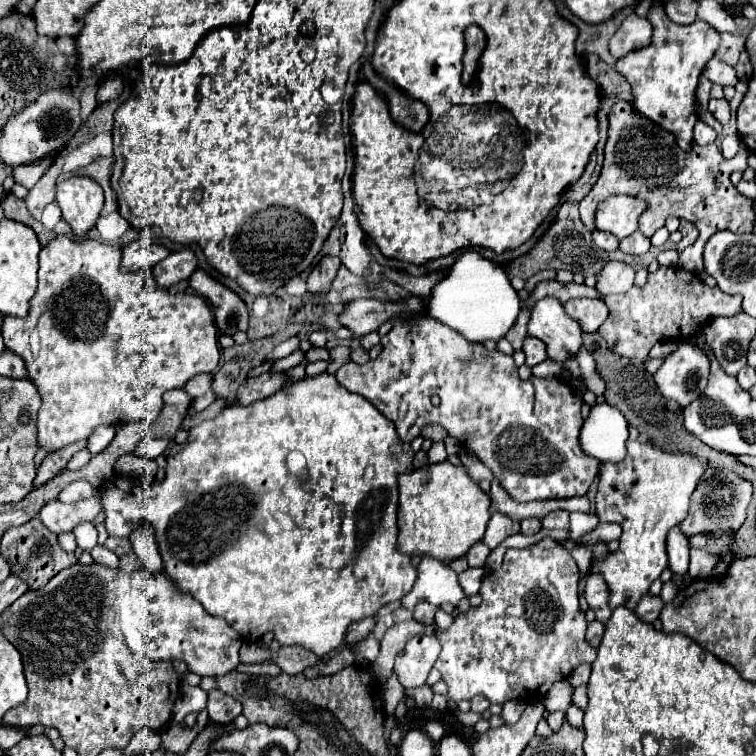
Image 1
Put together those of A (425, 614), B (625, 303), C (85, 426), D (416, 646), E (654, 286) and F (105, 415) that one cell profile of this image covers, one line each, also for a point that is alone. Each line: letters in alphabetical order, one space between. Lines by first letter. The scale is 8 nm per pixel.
A
B E
C F
D

